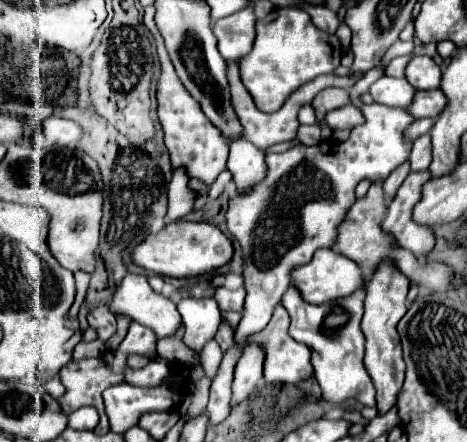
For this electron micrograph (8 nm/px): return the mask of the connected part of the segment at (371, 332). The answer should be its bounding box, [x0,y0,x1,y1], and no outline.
[363,262,411,414]

